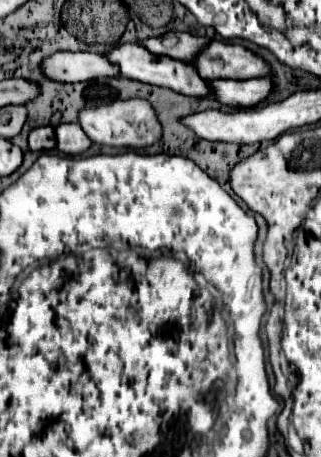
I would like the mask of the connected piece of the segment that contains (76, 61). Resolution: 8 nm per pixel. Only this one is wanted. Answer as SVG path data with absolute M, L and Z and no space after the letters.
M57 51L49 57L43 57L41 61L41 73L59 83L79 83L79 81L91 81L97 77L109 77L117 75L105 59L97 53L71 53L71 51Z

